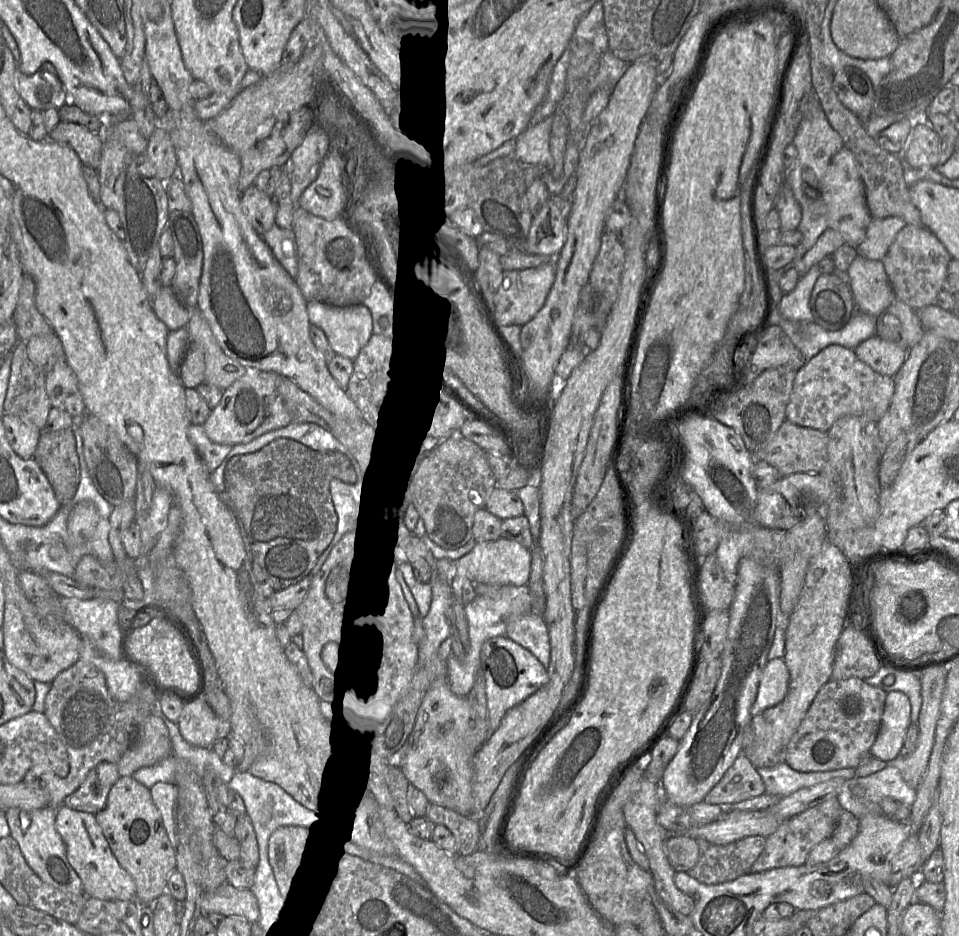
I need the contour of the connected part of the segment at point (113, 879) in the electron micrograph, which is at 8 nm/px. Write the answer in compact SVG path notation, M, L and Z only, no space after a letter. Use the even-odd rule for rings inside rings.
M62 805L56 811L55 829L65 845L67 860L81 879L83 893L87 897L105 901L135 899L135 882L113 855L94 814Z

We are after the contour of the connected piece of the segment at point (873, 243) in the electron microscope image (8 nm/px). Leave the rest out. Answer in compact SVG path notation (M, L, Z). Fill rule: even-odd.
M896 216L871 218L864 241L856 248L858 255L882 261L898 231L906 225Z

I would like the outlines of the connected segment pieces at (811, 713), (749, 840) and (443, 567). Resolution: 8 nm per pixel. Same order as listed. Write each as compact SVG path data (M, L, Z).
M859 678L829 680L818 691L807 714L792 736L787 746L784 763L797 772L821 772L857 768L870 754L876 740L886 696L886 691L870 686L865 680Z
M747 836L722 846L696 841L699 859L687 873L704 884L732 881L750 872L766 844L763 836Z
M504 536L494 541L475 543L473 549L459 560L439 560L435 558L435 562L438 571L449 583L455 574L462 573L473 582L522 586L527 584L531 574L530 550Z

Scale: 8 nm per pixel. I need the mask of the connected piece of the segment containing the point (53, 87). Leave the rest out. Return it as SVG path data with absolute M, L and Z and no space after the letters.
M50 63L32 74L26 75L19 68L14 75L14 85L32 110L45 111L50 108L59 110L69 102L64 86Z

